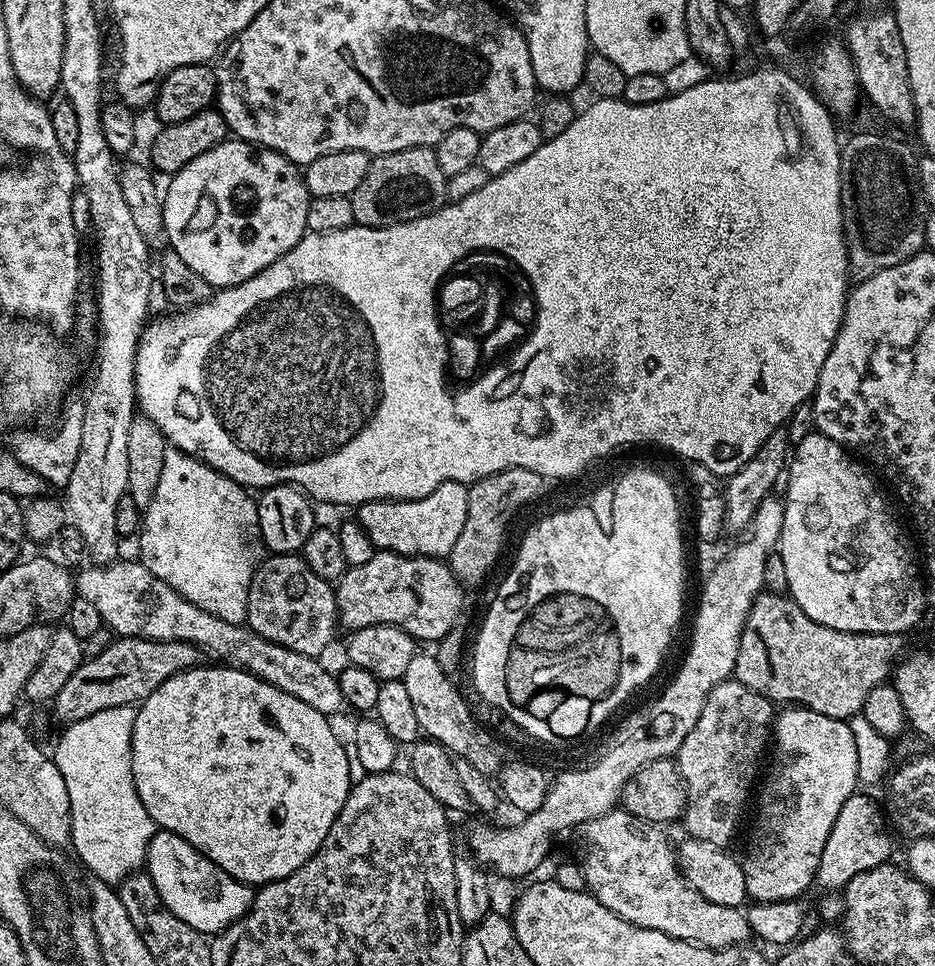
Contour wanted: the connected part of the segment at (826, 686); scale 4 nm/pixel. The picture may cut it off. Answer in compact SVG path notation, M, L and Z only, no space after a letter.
M765 590L753 602L744 623L734 676L742 682L742 686L762 694L767 700L781 700L784 706L809 708L835 720L848 720L863 713L870 690L891 677L894 665L905 651L904 640L903 635L895 632L843 632L822 626L806 615L791 596Z

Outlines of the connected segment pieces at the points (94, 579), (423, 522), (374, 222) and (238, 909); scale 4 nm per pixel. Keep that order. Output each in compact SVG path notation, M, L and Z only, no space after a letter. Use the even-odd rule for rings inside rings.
M124 559L106 565L87 565L88 568L77 571L74 578L75 593L98 608L105 625L115 635L156 641L188 641L198 645L201 651L210 652L224 659L221 661L243 668L268 684L278 686L284 693L293 694L326 717L334 718L334 715L347 711L345 695L338 686L336 676L330 674L310 653L278 646L245 625L223 622L182 598L166 582L150 573L139 560Z
M446 482L417 500L371 500L355 509L354 520L360 524L376 550L397 552L403 556L447 558L462 534L466 522L469 485Z
M435 147L394 150L369 159L366 178L351 194L354 221L362 226L385 228L405 224L414 218L429 216L449 203L446 194L448 177L438 167Z
M158 830L150 838L146 871L166 910L202 934L215 934L229 928L235 920L241 920L252 905L254 892L249 885L226 874L222 866L210 862L206 854L173 832Z

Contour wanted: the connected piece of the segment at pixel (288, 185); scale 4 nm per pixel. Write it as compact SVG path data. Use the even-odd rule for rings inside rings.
M229 138L218 146L198 154L171 177L168 193L163 193L164 235L178 258L198 274L213 290L238 286L254 274L266 270L270 262L282 258L308 232L306 210L308 187L304 173L282 154L260 148L245 140Z

